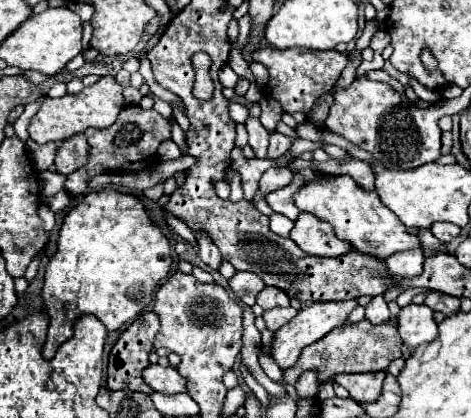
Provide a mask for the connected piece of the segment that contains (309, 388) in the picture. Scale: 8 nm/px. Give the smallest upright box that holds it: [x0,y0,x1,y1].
[295,371,319,399]

